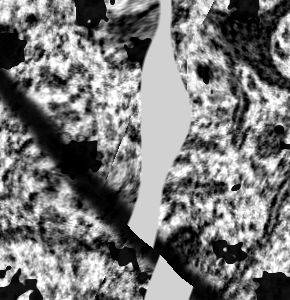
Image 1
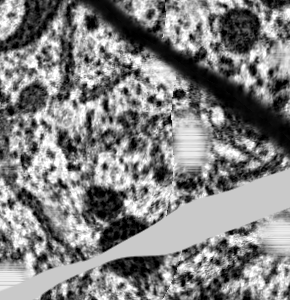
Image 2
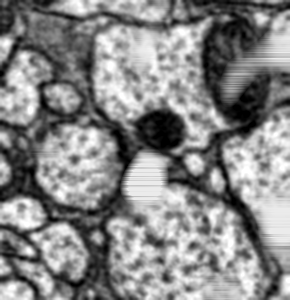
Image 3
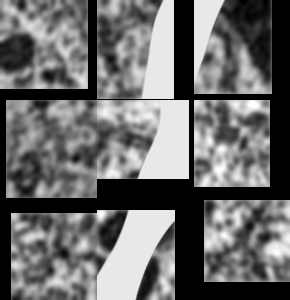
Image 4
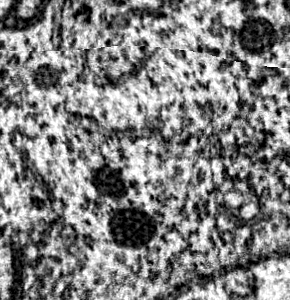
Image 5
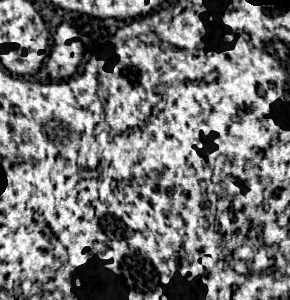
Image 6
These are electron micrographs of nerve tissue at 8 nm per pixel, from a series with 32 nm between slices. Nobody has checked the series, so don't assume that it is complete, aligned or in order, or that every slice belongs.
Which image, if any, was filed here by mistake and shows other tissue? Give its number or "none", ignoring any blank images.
3

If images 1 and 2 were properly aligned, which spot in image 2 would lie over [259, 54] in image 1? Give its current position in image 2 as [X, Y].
[36, 1]

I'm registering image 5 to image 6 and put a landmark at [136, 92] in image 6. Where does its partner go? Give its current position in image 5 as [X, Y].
[89, 30]

